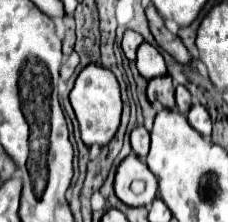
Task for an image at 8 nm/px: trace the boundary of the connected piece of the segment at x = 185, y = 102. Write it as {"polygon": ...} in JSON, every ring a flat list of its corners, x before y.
{"polygon":[[176,86,176,110,186,116,188,110,190,110,190,106,192,106,190,92,184,86]]}

